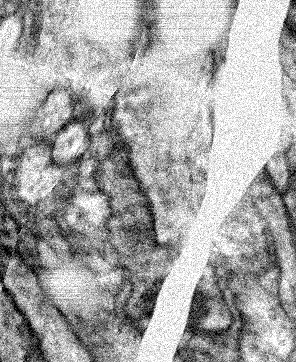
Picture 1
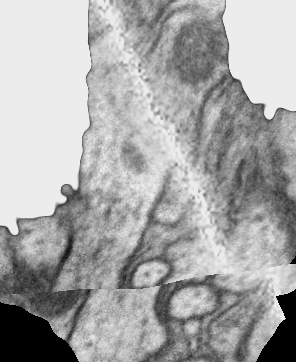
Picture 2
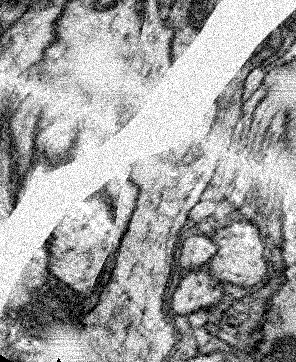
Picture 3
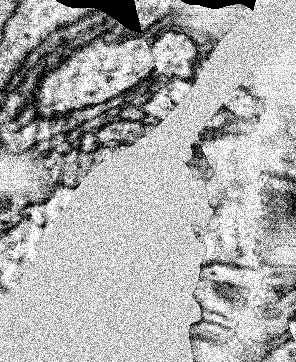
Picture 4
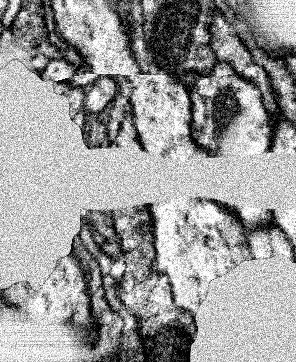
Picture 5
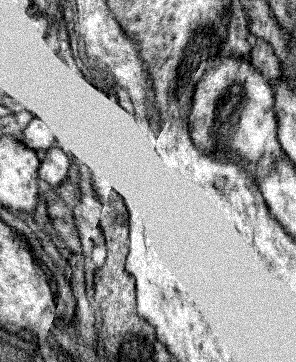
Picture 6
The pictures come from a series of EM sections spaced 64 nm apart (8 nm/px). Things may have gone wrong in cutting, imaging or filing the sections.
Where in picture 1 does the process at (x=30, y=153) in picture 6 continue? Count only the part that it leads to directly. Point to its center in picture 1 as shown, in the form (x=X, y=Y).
(x=40, y=182)

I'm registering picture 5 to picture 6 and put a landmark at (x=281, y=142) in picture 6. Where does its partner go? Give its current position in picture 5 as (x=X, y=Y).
(x=274, y=215)

